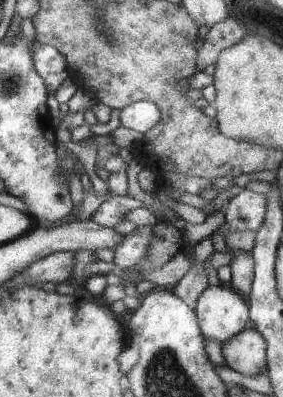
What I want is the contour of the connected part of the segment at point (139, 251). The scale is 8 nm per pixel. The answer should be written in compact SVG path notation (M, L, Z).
M138 226L125 235L124 241L114 251L114 261L118 267L129 269L138 264L146 255L154 226Z

